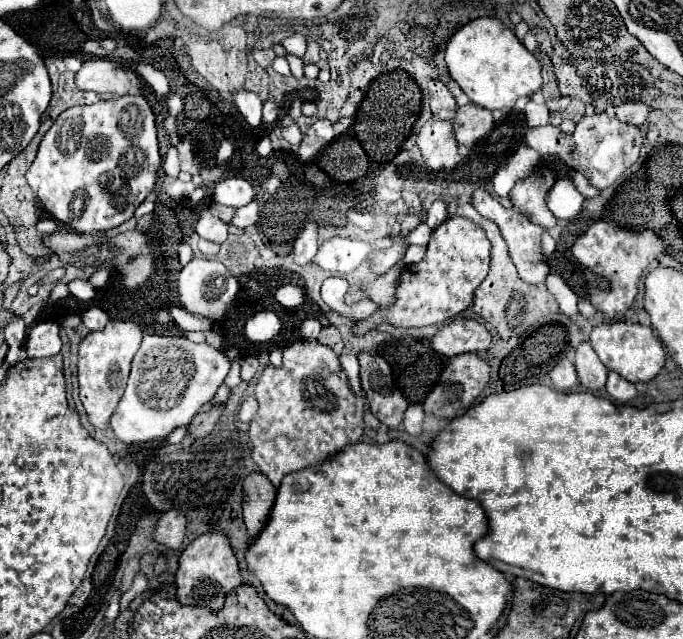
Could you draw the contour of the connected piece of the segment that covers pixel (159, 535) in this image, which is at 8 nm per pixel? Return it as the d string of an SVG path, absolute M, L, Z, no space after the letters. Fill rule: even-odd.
M177 510L161 514L157 526L151 532L151 538L167 548L179 548L185 536L185 516Z

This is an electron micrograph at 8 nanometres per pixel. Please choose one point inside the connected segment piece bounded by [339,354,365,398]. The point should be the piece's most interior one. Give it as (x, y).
(350, 365)

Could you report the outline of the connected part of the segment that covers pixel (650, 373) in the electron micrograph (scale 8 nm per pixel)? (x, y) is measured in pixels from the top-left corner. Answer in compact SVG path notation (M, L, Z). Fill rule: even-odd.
M627 322L599 324L591 330L591 346L597 352L599 360L607 366L607 370L621 374L629 382L647 382L655 378L665 364L665 350L661 342L653 336L651 328L643 324L627 324Z

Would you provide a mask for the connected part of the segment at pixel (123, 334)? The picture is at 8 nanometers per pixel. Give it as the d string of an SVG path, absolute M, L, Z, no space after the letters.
M109 320L107 326L99 332L89 332L77 352L77 378L79 378L79 398L83 402L83 408L89 416L89 422L95 428L107 428L109 416L113 414L119 398L123 396L125 382L129 376L131 360L135 352L139 350L143 338L143 330L127 320Z

